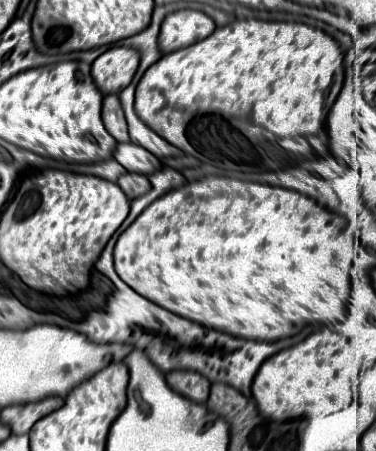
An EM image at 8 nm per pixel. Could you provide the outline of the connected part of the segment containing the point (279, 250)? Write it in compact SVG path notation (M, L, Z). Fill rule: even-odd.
M206 176L152 202L120 234L114 246L114 268L132 290L178 316L238 338L280 340L298 334L310 322L320 322L326 308L326 318L344 314L354 246L356 236L348 230L348 218L328 212L300 192L228 176Z

